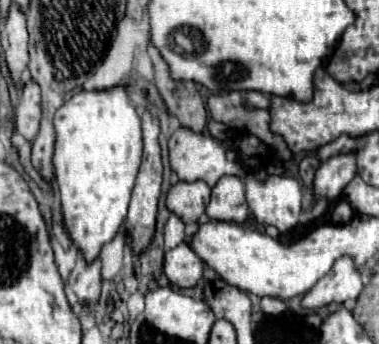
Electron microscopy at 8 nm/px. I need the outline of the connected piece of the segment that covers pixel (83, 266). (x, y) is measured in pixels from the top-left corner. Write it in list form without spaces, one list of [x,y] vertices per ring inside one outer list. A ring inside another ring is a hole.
[[[79,251],[75,269],[69,275],[67,289],[73,291],[81,303],[91,303],[99,299],[101,293],[101,259],[97,257],[93,263],[87,263],[83,253]]]

